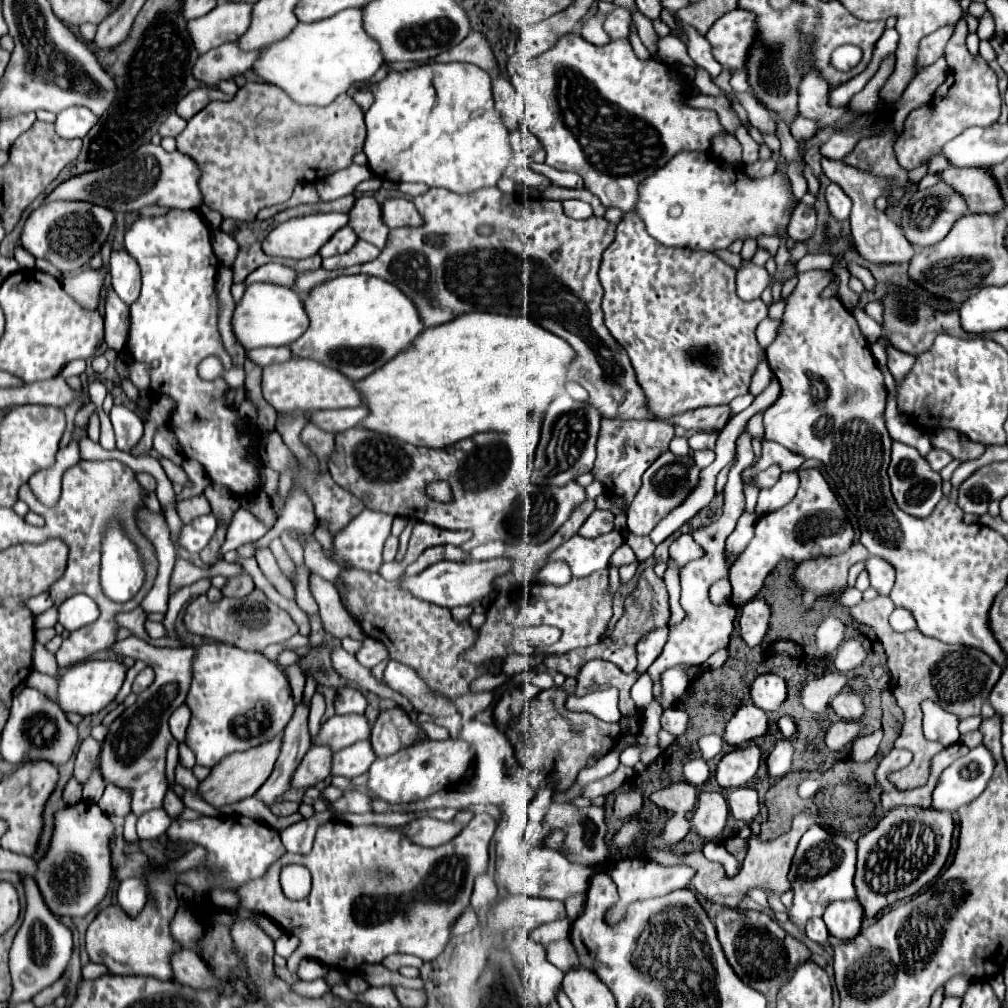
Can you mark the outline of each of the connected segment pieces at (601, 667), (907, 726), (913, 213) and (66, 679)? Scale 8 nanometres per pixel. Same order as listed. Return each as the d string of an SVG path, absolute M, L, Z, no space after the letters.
M590 660L576 676L576 696L584 696L588 688L618 688L620 698L620 710L622 714L632 714L634 712L634 702L630 698L630 688L632 684L640 678L638 672L626 674L622 672L616 664L606 660Z
M880 596L870 602L858 602L856 606L848 608L850 616L874 628L878 640L884 646L886 654L886 666L890 670L890 690L896 696L898 706L904 712L904 724L902 732L894 742L894 748L904 748L914 754L914 760L908 768L898 770L890 774L890 782L900 788L900 790L910 790L916 786L926 784L928 774L930 774L930 760L934 754L944 750L942 744L930 742L922 736L922 710L920 702L924 698L938 698L938 704L946 708L948 712L954 712L960 718L968 716L978 716L982 704L988 700L990 690L994 688L994 682L998 682L1002 668L982 650L970 648L970 646L956 646L956 644L944 644L936 638L924 636L920 630L910 630L910 632L894 632L888 624L888 616L894 610L894 604L890 598Z
M940 182L926 190L918 190L914 194L914 198L910 198L910 204L906 204L906 212L902 212L900 226L912 246L932 246L932 244L940 242L946 236L946 232L950 232L954 222L964 214L968 214L964 198L958 196L950 186Z
M94 658L82 660L82 662L66 668L62 672L62 678L58 684L60 708L70 710L70 712L78 712L82 716L100 712L116 698L116 694L122 688L122 682L126 678L126 672L128 672L128 666L120 660L94 660Z

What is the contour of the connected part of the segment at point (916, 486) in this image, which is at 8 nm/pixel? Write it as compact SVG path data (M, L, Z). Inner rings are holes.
M892 442L892 462L888 466L888 476L892 482L892 494L896 498L896 504L912 516L926 518L942 498L942 478L938 472L934 472L926 458L920 456L920 452L912 446L906 446L902 442Z

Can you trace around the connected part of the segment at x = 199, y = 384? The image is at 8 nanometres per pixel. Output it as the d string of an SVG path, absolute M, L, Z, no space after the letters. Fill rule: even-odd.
M170 210L166 216L140 218L126 232L124 248L138 260L142 270L142 292L138 300L130 306L130 334L126 348L134 360L160 362L158 368L152 370L150 392L174 398L176 408L170 416L170 428L176 434L184 458L198 460L212 482L230 488L238 496L258 490L258 466L246 460L246 454L250 448L254 448L254 442L248 432L240 432L238 412L228 408L224 402L228 384L224 382L224 378L208 382L198 376L198 364L206 356L218 356L222 360L224 370L232 368L232 360L226 354L218 334L218 300L214 290L218 258L212 252L210 230L206 222L202 220L198 210Z

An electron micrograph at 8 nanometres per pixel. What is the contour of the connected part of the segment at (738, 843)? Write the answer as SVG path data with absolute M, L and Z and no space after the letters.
M728 838L726 840L726 848L730 854L734 854L738 858L738 862L742 862L744 858L744 852L748 850L748 838L742 840L742 838Z

